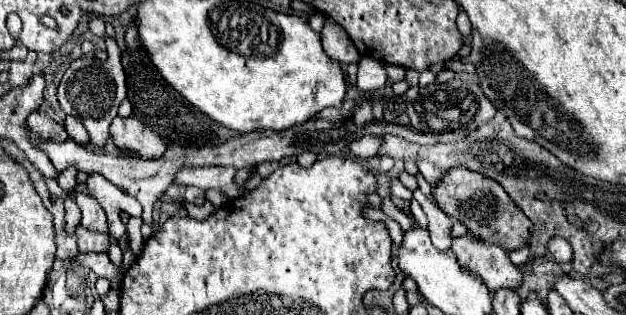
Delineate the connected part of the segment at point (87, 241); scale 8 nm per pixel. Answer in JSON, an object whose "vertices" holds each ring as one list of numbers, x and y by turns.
{"vertices":[[82,223,76,227,76,237,78,237,78,249,80,253,106,253,110,249,110,239,106,233,90,231,82,227]]}

